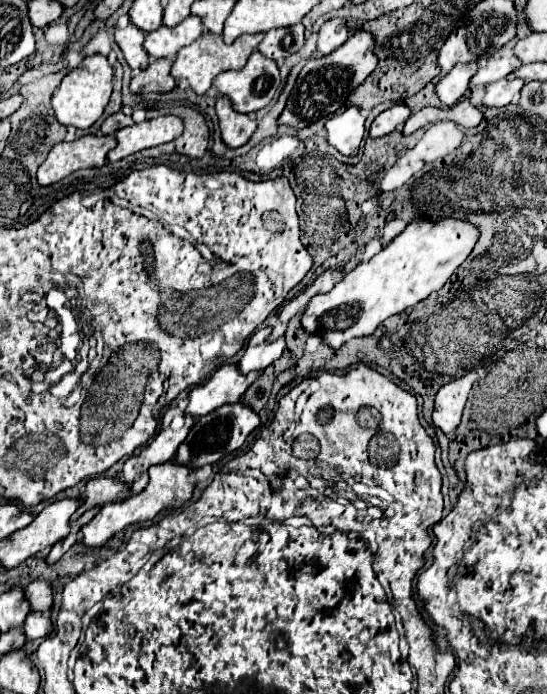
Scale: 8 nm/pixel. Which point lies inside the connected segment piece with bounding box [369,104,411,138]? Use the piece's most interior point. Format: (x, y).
(389, 120)

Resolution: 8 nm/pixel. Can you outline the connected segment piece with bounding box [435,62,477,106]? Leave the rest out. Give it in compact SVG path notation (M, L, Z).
M467 62L467 64L457 64L451 68L451 72L447 76L443 76L437 84L435 84L435 94L437 98L447 104L453 106L469 88L469 80L471 76L477 72L477 64L475 62Z

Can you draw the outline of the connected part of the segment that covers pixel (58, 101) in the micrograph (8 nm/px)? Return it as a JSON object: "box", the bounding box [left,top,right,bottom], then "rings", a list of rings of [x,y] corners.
{"box":[53,54,113,130],"rings":[[[103,54],[87,56],[75,70],[71,70],[63,78],[59,88],[55,90],[55,96],[53,96],[55,118],[63,126],[75,126],[75,128],[87,130],[103,114],[103,110],[105,110],[105,106],[109,102],[111,90],[113,90],[113,68],[111,68],[109,60]]]}

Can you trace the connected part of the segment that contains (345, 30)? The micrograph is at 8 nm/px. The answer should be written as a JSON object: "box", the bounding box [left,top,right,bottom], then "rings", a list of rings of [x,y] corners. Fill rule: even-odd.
{"box":[317,18,349,54],"rings":[[[331,18],[327,20],[321,30],[319,30],[319,44],[317,50],[323,54],[333,52],[335,48],[339,48],[345,40],[349,38],[349,26],[345,18]]]}

